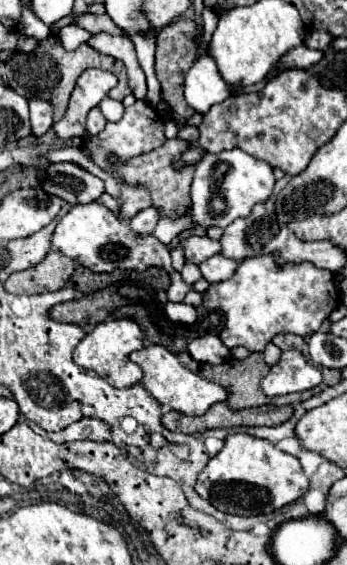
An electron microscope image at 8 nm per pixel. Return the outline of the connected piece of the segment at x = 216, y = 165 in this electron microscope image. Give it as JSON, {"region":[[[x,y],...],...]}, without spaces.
{"region":[[[233,148],[229,152],[219,152],[219,154],[205,154],[203,160],[195,168],[195,176],[191,184],[193,208],[189,216],[183,216],[177,220],[161,218],[153,234],[163,244],[171,244],[171,240],[175,240],[179,232],[183,232],[187,226],[195,222],[207,228],[209,226],[227,228],[235,218],[249,216],[257,202],[265,202],[271,196],[273,186],[275,186],[273,168],[265,160],[259,160],[239,148]]]}

